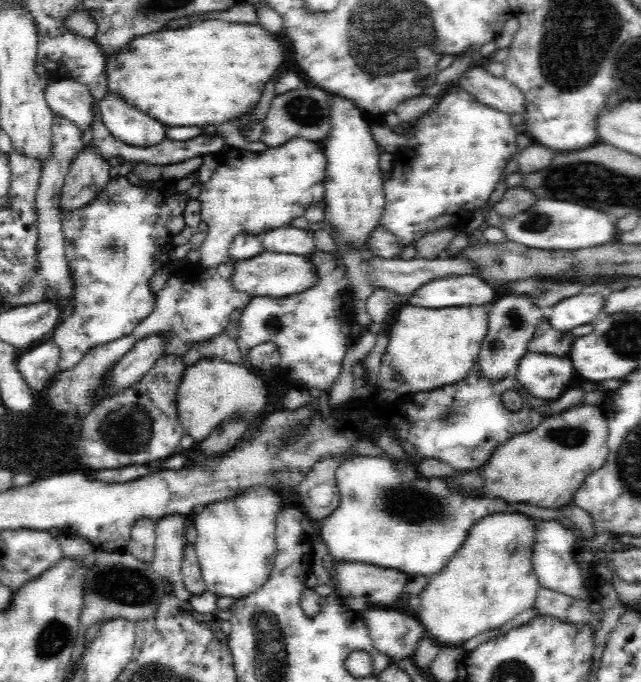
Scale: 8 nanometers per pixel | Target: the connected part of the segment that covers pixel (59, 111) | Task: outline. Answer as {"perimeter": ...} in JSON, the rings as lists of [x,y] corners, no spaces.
{"perimeter":[[[52,77],[46,85],[45,100],[54,114],[73,122],[82,132],[92,126],[96,99],[88,86]]]}

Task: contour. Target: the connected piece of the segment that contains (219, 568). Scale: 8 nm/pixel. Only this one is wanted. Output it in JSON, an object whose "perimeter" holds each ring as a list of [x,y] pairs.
{"perimeter":[[[267,486],[249,487],[227,499],[207,504],[196,518],[197,540],[194,544],[195,553],[199,560],[201,576],[208,591],[217,598],[241,599],[259,588],[268,581],[273,568],[277,542],[275,537],[275,524],[280,509],[286,503],[284,494],[274,491]]]}

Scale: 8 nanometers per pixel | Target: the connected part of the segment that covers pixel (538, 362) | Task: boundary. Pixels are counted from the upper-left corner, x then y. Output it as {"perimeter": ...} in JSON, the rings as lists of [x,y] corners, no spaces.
{"perimeter":[[[527,352],[518,364],[515,379],[528,394],[542,401],[555,401],[576,378],[568,357]]]}

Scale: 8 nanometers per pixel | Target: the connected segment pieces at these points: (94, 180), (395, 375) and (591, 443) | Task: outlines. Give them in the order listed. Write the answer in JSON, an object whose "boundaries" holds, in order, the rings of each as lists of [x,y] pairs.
{"boundaries":[[[[90,144],[86,145],[70,164],[61,194],[59,195],[59,210],[64,214],[76,212],[84,209],[90,202],[94,201],[94,198],[98,197],[99,193],[102,193],[106,183],[110,180],[108,172],[110,172],[111,168],[112,166],[93,149],[93,146]]],[[[405,305],[388,329],[389,340],[377,383],[377,401],[389,405],[403,395],[423,393],[461,381],[477,364],[482,341],[489,330],[486,307],[426,309]]],[[[578,404],[557,415],[546,417],[541,423],[534,430],[510,438],[504,445],[499,446],[490,454],[484,465],[452,476],[454,482],[460,484],[466,495],[470,495],[470,490],[474,490],[474,495],[485,495],[491,499],[501,498],[512,506],[524,503],[560,510],[573,504],[573,494],[584,479],[590,476],[591,472],[602,468],[606,462],[609,453],[606,414],[601,406]]]]}

